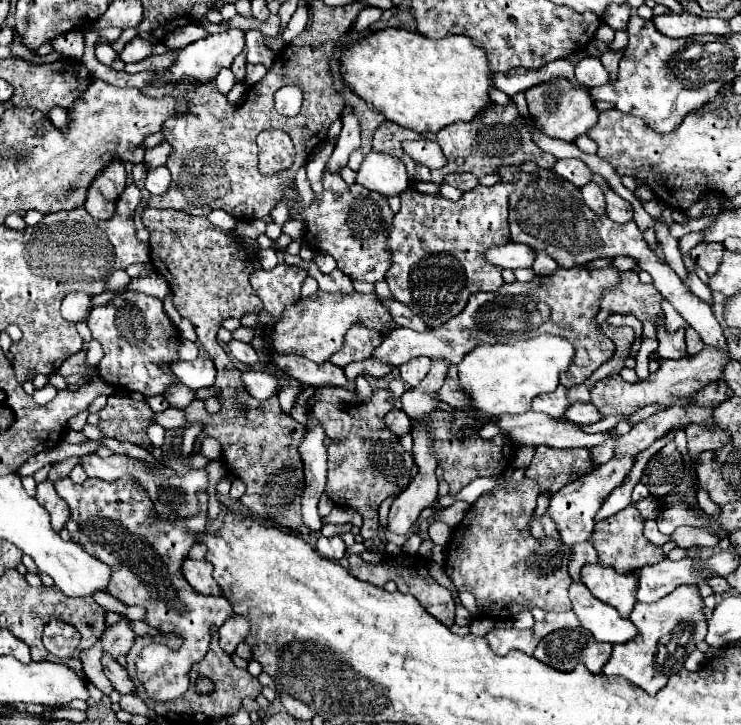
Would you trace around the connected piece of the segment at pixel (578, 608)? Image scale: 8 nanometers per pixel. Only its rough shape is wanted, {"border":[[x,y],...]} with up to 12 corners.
{"border":[[583,581],[569,597],[597,641],[627,643],[639,635],[631,619],[593,597]]}

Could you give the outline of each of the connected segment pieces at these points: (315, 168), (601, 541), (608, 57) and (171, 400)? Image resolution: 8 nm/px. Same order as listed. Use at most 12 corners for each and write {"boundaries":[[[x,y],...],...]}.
{"boundaries":[[[327,141],[323,151],[307,161],[307,179],[315,195],[323,191],[321,173],[335,145]],[[629,505],[593,531],[599,561],[637,571],[663,559]],[[623,51],[605,53],[605,69],[611,75],[611,83],[617,81],[620,56]],[[181,383],[165,387],[169,407],[187,407],[195,399],[193,391]]]}

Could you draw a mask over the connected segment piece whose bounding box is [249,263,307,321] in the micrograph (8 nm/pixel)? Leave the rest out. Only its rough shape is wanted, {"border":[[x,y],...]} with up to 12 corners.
{"border":[[283,263],[253,271],[249,281],[279,321],[301,299],[305,269]]}

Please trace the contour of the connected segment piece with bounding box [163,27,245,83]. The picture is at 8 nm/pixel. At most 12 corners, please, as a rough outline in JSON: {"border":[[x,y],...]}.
{"border":[[231,27],[179,49],[163,81],[213,81],[245,47]]}

